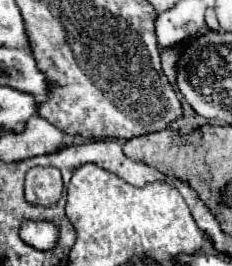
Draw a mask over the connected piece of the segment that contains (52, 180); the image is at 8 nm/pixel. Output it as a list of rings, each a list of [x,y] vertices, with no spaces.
[[[33,167],[24,182],[24,198],[34,206],[56,206],[62,196],[62,176],[58,168]]]

